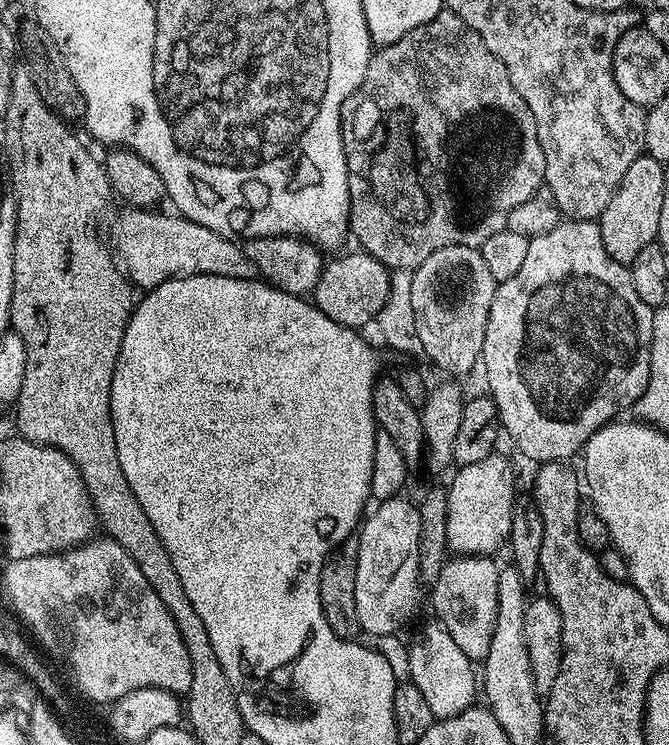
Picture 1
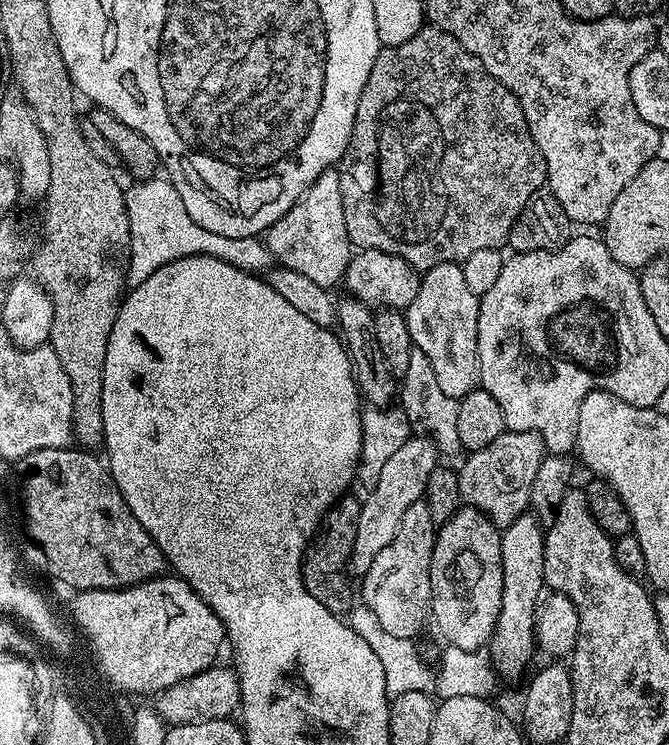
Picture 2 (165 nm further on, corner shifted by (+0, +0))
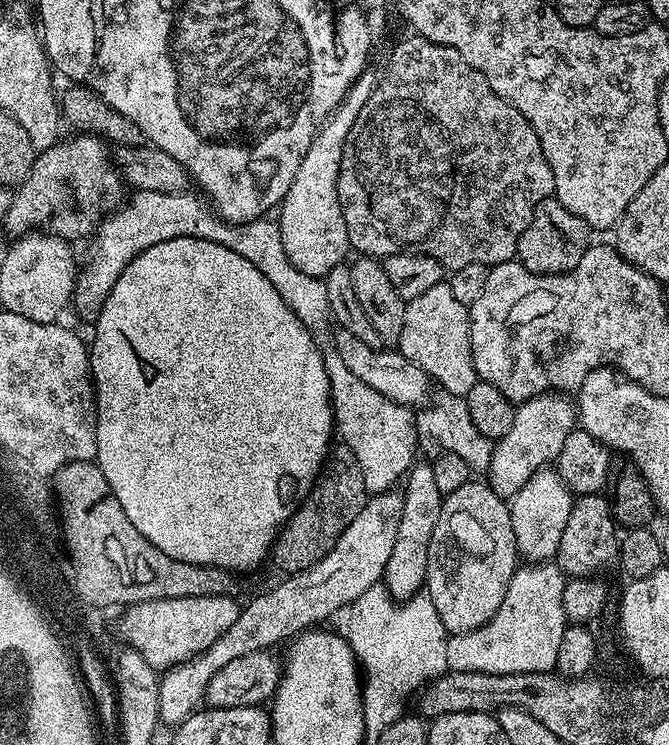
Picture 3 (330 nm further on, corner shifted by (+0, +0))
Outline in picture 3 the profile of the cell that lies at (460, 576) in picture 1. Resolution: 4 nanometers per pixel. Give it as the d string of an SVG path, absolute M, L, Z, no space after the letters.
M469 482L458 486L448 496L443 497L440 505L438 526L434 526L434 534L428 551L428 579L426 595L432 600L445 630L453 637L470 634L481 628L502 606L502 598L506 598L506 590L510 586L510 578L518 567L518 553L514 542L514 526L510 522L510 507L505 497L494 494L487 483Z

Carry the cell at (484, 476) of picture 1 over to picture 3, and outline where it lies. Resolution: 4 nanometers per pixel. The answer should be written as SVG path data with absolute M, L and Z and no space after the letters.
M546 392L535 396L519 405L514 414L514 426L510 426L510 434L495 441L492 449L492 461L486 473L486 483L494 490L494 494L511 498L530 482L535 472L547 469L560 456L562 442L577 427L578 412L567 395L559 392Z

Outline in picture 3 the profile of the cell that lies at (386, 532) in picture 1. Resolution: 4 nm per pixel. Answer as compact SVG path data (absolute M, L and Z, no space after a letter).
M413 463L402 484L404 505L402 506L402 522L398 522L398 538L394 538L394 550L390 550L390 562L386 562L382 584L395 601L406 601L417 595L425 587L428 579L428 551L434 534L434 526L438 526L442 497L438 486L434 482L434 470L431 463Z

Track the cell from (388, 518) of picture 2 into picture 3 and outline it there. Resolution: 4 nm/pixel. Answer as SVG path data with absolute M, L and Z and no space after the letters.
M396 490L369 495L362 514L346 526L342 538L334 542L326 558L306 572L289 575L289 580L274 585L265 596L256 596L249 604L245 603L238 614L238 622L234 622L234 626L230 626L230 630L210 646L210 650L167 669L160 676L158 694L158 706L164 716L179 726L201 707L210 678L214 678L222 666L246 654L272 650L275 644L283 645L297 634L323 625L320 624L323 620L330 619L335 612L343 613L366 590L379 585L384 579L386 562L390 562L390 550L394 550L394 538L398 538L403 505L403 495Z

